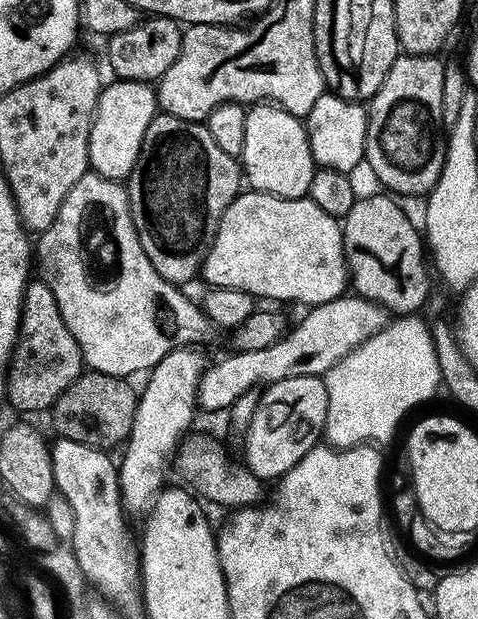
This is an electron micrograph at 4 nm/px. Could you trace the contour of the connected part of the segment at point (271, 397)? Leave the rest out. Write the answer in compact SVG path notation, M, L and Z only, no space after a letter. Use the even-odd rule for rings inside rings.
M317 375L288 377L284 381L269 384L259 399L259 407L248 427L244 450L245 466L261 481L277 481L282 478L292 465L296 465L313 447L319 446L326 429L328 417L328 389L325 378Z

